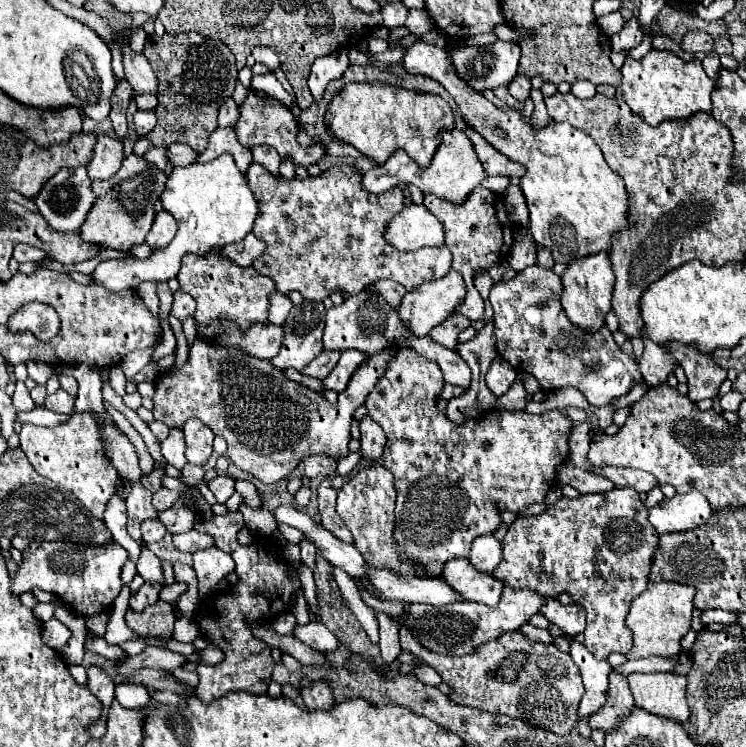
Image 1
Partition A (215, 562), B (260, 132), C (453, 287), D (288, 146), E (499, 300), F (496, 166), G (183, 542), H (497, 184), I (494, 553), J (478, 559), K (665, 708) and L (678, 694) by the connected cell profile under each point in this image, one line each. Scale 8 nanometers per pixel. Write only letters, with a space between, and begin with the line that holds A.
A
B D
C
E
F
G
H
I J
K L

